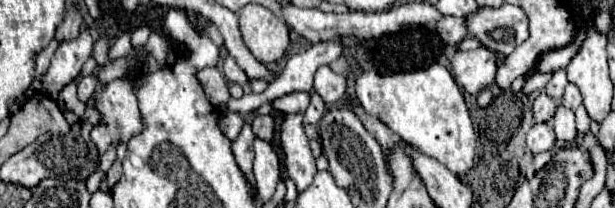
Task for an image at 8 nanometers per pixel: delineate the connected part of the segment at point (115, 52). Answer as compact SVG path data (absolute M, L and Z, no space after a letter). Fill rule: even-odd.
M118 33L118 37L112 41L108 59L116 61L120 57L126 57L130 53L130 49L132 49L132 45L130 45L130 33Z

